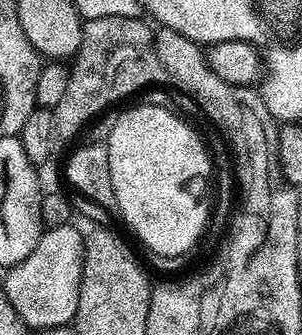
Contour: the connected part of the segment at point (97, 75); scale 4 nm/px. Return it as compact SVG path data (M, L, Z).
M95 17L84 20L81 44L76 55L72 56L69 67L67 89L59 103L51 108L51 149L54 153L64 152L74 142L72 139L112 103L128 95L137 95L154 85L169 83L167 73L163 65L159 65L159 57L153 48L154 32L151 27L149 31L145 22L144 18L131 17Z

